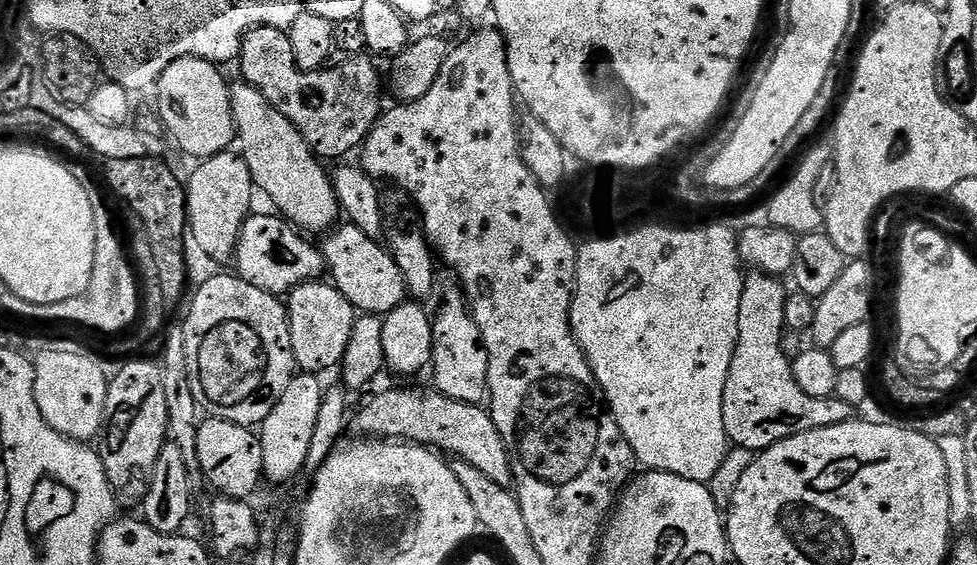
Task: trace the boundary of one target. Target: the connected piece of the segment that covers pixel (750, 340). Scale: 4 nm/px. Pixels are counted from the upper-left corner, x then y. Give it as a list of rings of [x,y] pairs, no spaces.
[[[749,275],[744,281],[738,306],[738,338],[730,362],[730,374],[722,394],[722,422],[729,441],[753,454],[780,440],[826,426],[838,426],[853,419],[853,405],[835,398],[814,398],[806,394],[792,377],[790,360],[779,349],[784,327],[786,288],[774,276]]]

